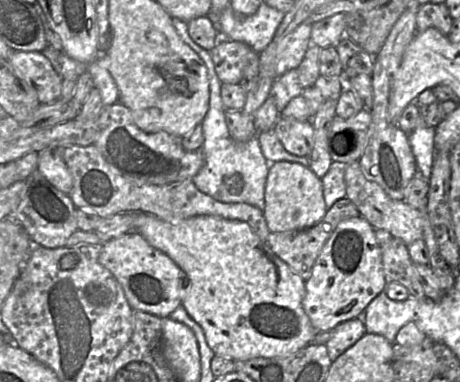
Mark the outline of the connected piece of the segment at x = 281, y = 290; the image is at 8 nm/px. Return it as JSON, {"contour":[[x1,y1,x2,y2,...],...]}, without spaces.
{"contour":[[135,212,135,229,145,237,148,243,156,249,165,253,173,260,188,277,188,290,182,301,182,306,187,314,202,328,208,346,221,357,227,357,233,361,250,360,253,358,275,358,286,357,313,342,316,330,313,328,309,318,302,307,302,300,305,296,305,281,279,257,277,257,268,244,263,241,247,224,240,220,225,219,215,215,199,215,187,218,179,223,170,223,147,212]]}

